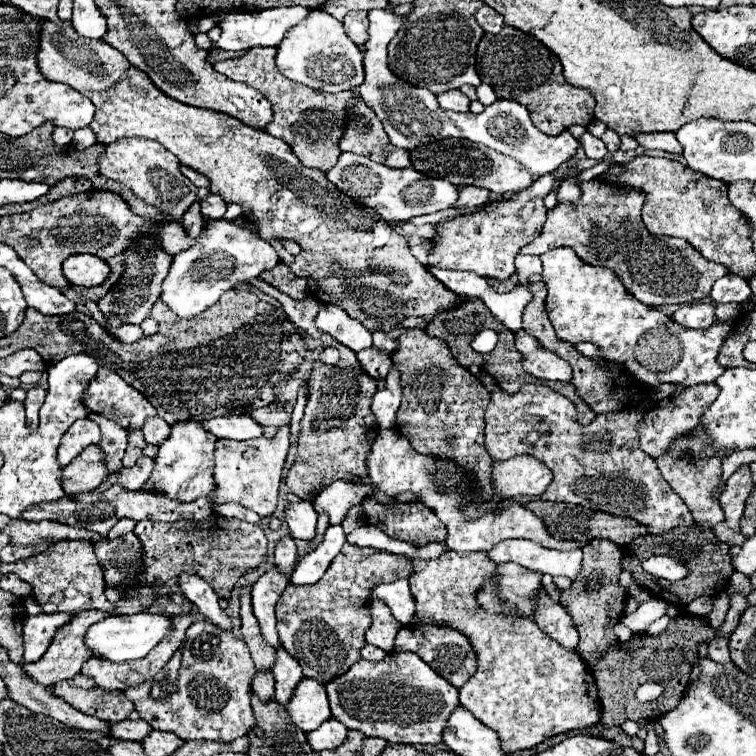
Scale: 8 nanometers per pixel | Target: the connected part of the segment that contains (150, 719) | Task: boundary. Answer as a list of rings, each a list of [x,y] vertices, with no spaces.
[[[208,621],[192,623],[180,649],[164,667],[170,671],[164,669],[154,679],[124,689],[124,695],[134,701],[140,719],[152,729],[172,731],[182,741],[232,741],[256,725],[250,705],[250,685],[256,677],[256,665],[252,665],[244,641],[234,637],[232,631],[220,631]]]

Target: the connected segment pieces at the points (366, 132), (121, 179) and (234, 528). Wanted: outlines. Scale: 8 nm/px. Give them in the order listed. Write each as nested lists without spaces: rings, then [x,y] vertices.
[[[352,101],[348,109],[348,123],[344,137],[340,139],[340,149],[356,155],[364,155],[386,167],[404,169],[410,165],[410,155],[404,149],[398,149],[390,143],[380,121],[370,117],[370,109],[362,107],[362,101]]]
[[[120,139],[104,149],[100,155],[100,173],[134,191],[148,205],[156,205],[164,215],[180,221],[188,207],[198,199],[198,189],[182,175],[180,161],[160,143],[150,139]]]
[[[212,513],[212,517],[206,517],[204,521],[174,521],[174,523],[140,521],[136,523],[134,533],[140,537],[144,545],[144,563],[146,563],[144,581],[156,587],[156,601],[148,607],[148,611],[164,615],[190,613],[190,601],[184,599],[178,583],[180,571],[196,573],[198,577],[202,577],[220,597],[220,607],[226,609],[236,581],[244,573],[260,567],[268,547],[268,541],[260,525],[252,525],[240,519],[228,519],[218,513]]]

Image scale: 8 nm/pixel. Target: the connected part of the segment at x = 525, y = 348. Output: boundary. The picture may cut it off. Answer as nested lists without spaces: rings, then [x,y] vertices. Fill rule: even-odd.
[[[524,331],[515,334],[515,346],[522,353],[522,367],[526,373],[532,377],[548,379],[548,381],[570,381],[572,379],[572,369],[570,365],[562,359],[556,357],[556,353],[540,349],[540,343],[536,337],[532,337]]]

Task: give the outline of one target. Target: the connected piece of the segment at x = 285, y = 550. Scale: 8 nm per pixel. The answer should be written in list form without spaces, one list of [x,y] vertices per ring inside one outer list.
[[[286,535],[278,541],[276,551],[274,551],[274,561],[276,561],[276,567],[280,569],[280,573],[286,573],[286,577],[292,575],[296,561],[298,561],[298,553],[296,553],[296,543],[290,535]]]

